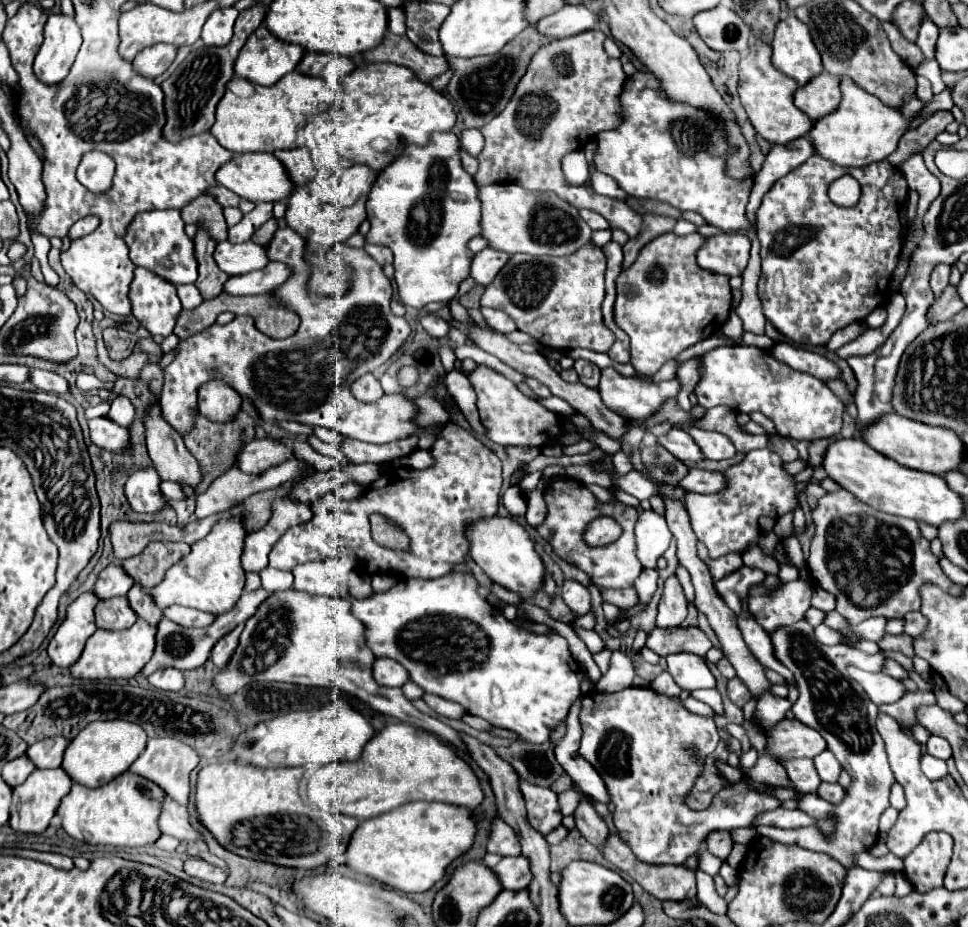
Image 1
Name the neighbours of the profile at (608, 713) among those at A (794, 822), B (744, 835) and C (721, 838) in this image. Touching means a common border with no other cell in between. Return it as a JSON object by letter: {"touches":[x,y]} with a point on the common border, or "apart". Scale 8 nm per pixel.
{"A":{"touches":[762,813]},"B":{"touches":[741,827]},"C":{"touches":[713,830]}}

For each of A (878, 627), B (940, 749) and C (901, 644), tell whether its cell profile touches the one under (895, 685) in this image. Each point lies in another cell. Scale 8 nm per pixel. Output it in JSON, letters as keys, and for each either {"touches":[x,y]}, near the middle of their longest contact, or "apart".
{"A":"apart","B":"apart","C":"apart"}

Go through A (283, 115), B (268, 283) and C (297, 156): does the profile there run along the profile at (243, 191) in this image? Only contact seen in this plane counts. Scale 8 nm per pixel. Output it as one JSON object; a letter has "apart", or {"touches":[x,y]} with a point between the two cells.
{"A":{"touches":[253,151]},"B":"apart","C":{"touches":[284,167]}}

